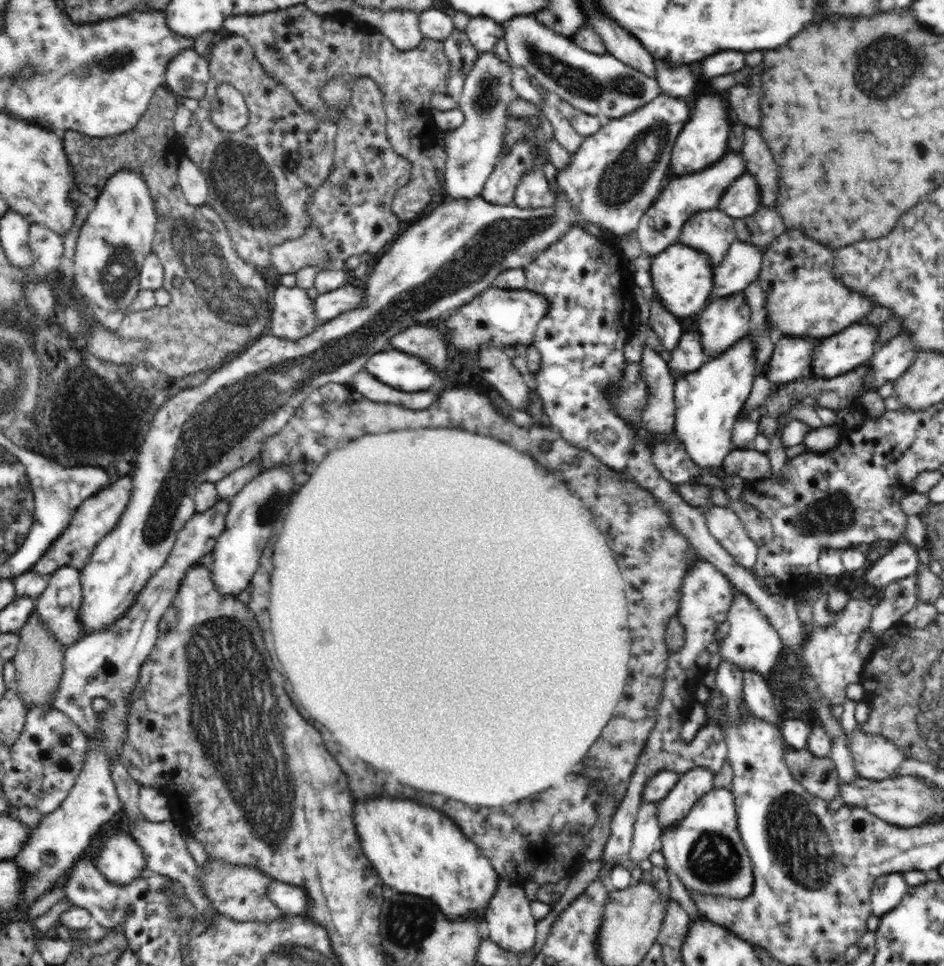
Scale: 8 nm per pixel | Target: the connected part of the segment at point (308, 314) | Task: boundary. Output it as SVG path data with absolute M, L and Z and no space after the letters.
M278 285L278 288L274 290L269 322L272 336L288 340L300 340L312 334L316 327L322 324L318 321L314 300L298 285L295 287Z

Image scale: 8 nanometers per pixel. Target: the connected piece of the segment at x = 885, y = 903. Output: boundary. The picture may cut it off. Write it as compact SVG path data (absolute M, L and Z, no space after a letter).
M903 873L880 875L874 879L871 888L871 912L881 917L898 906L907 886Z

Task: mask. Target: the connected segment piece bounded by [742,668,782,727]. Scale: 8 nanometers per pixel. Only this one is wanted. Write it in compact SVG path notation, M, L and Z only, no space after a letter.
M742 668L742 677L744 677L744 700L749 706L749 712L755 718L778 727L782 718L781 708L778 705L778 698L770 691L766 680L757 672L745 668Z

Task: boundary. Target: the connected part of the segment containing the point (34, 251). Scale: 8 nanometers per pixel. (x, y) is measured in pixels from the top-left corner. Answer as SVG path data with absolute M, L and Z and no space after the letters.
M34 223L29 225L27 245L37 267L42 266L48 272L58 270L63 255L61 235L42 224Z

